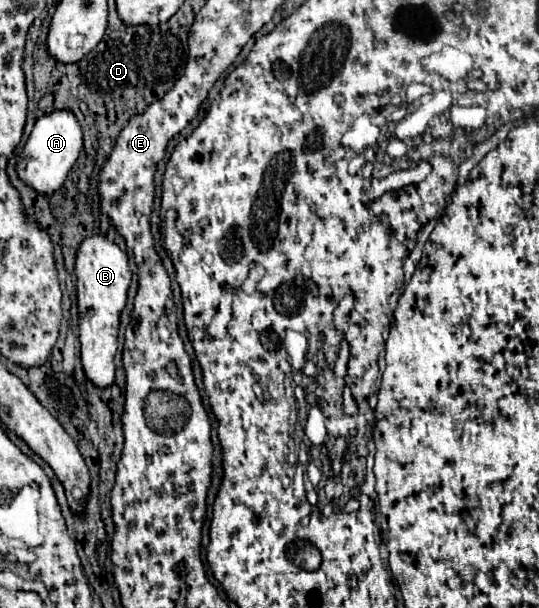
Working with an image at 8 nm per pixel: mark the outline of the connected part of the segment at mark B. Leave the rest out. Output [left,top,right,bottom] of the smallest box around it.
[76,234,132,388]

